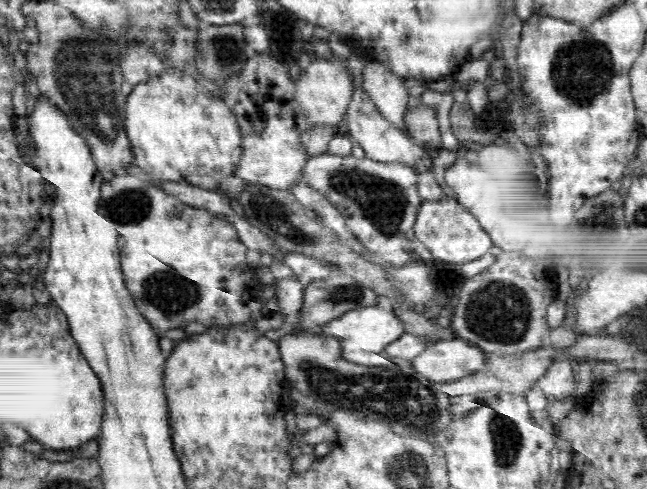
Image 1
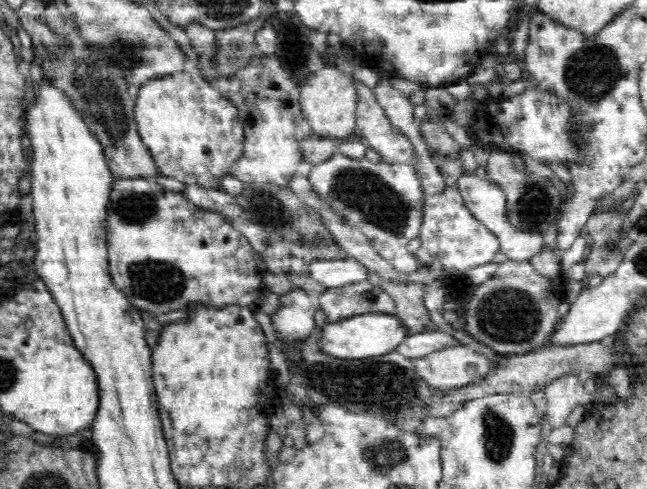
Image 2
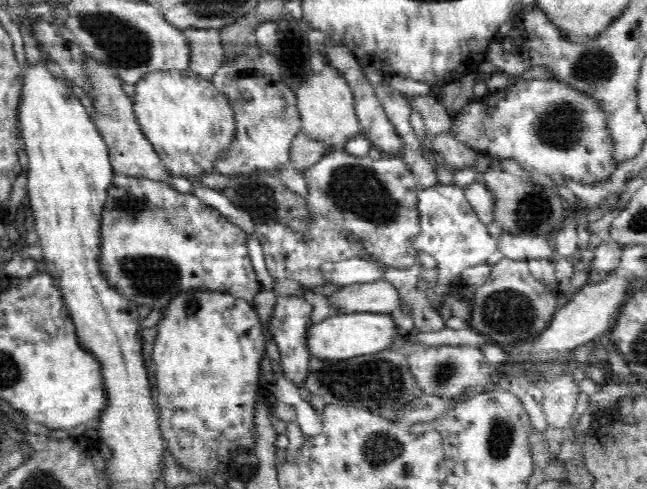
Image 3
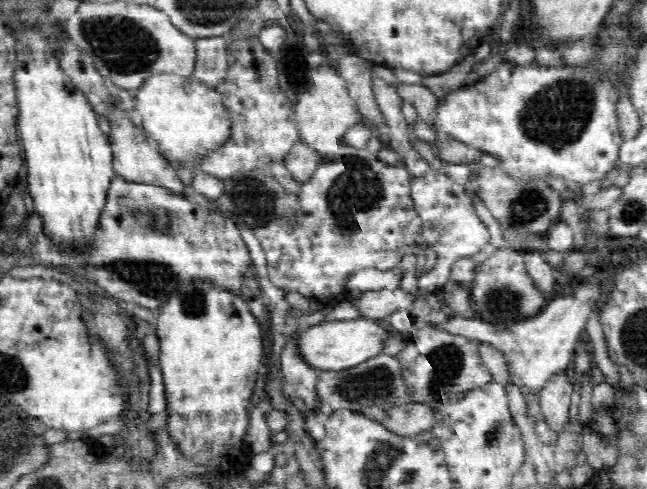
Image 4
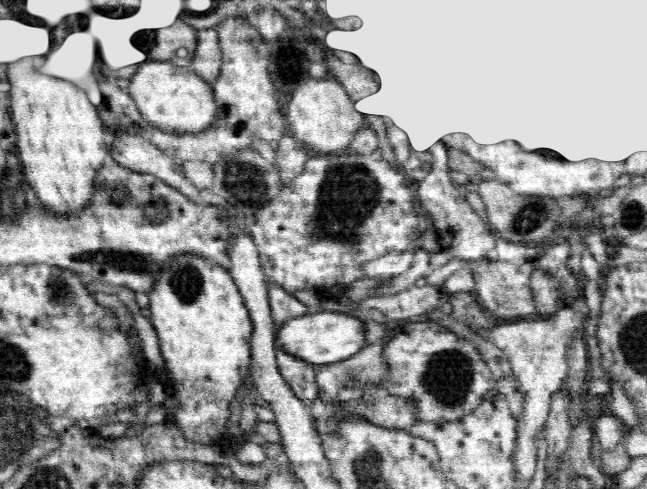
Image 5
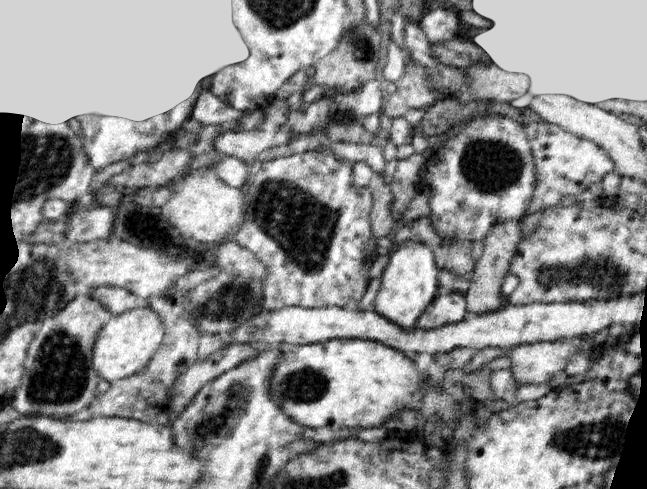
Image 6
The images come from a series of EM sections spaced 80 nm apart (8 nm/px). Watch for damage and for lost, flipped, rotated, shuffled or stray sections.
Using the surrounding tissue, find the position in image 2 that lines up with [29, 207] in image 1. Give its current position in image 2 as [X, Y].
[19, 201]

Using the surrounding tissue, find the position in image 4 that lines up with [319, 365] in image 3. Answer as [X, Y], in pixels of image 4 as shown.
[323, 373]

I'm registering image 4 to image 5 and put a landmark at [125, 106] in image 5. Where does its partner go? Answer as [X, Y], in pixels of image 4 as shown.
[129, 114]

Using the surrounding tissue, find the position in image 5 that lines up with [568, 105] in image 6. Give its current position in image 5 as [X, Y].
[531, 434]

